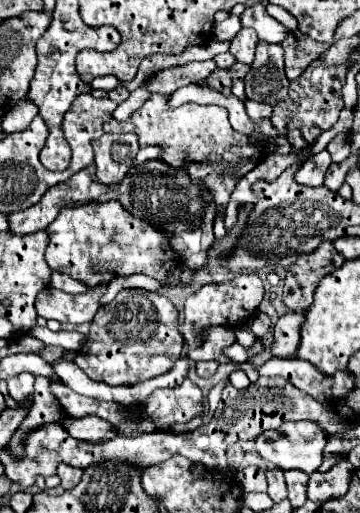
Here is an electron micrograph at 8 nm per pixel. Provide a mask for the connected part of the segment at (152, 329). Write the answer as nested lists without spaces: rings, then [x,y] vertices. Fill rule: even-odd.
[[[125,289],[91,321],[87,343],[81,347],[75,363],[93,381],[107,385],[135,385],[167,373],[183,353],[179,333],[179,313],[173,303],[159,293]]]

